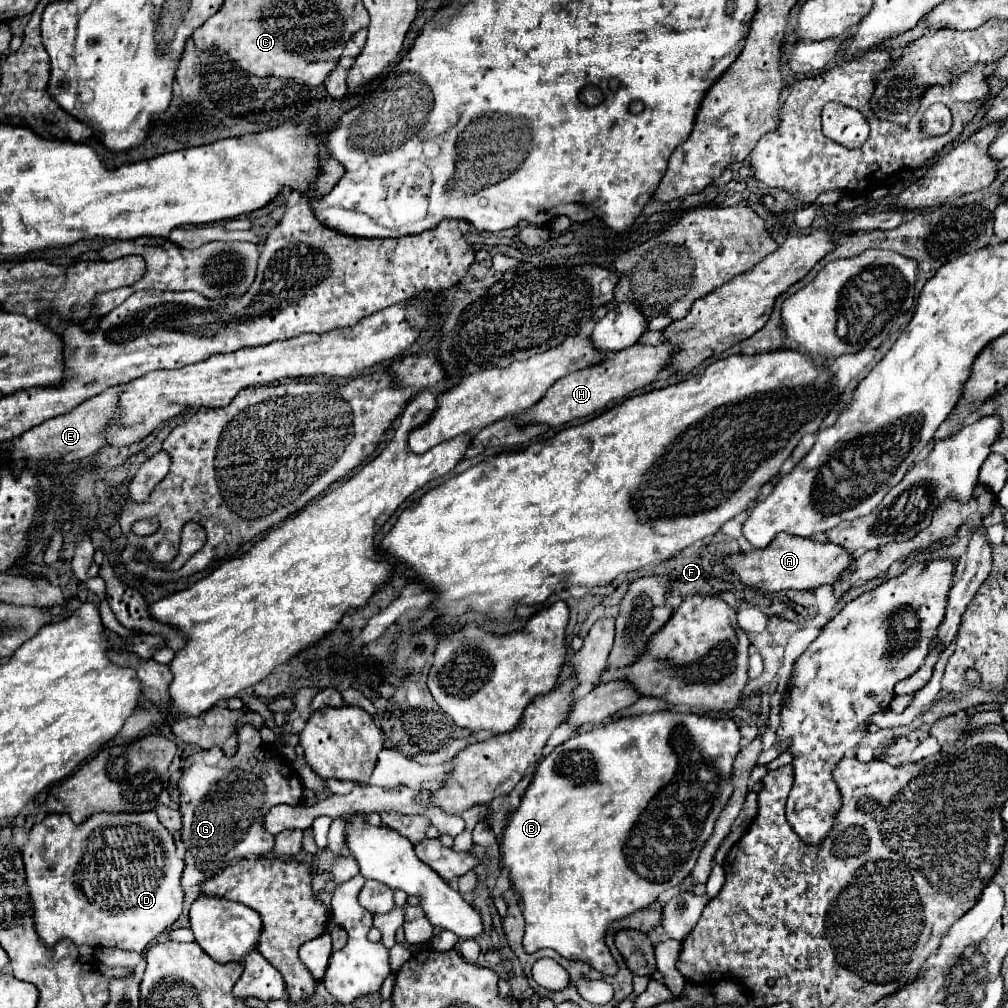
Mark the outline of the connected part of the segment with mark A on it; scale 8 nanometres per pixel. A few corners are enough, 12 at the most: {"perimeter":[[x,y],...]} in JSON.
{"perimeter":[[779,533],[723,565],[761,591],[809,591],[851,565],[839,545]]}

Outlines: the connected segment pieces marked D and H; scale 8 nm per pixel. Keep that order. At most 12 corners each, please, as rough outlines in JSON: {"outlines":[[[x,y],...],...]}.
{"outlines":[[[155,811],[49,813],[23,847],[47,947],[145,953],[183,911]],[[637,343],[559,379],[519,419],[565,425],[653,383],[675,345]]]}

